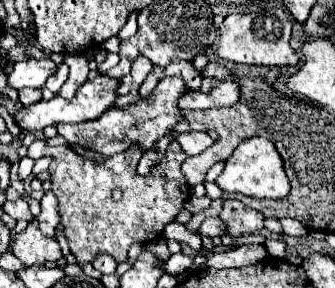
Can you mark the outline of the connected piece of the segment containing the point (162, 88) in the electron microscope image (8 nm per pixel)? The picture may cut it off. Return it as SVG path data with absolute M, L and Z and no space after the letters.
M164 77L158 81L154 91L146 99L138 99L136 103L118 109L110 107L102 117L88 121L88 123L76 123L76 125L58 125L58 135L64 137L68 143L80 145L84 149L96 151L100 155L116 155L126 151L132 143L140 143L142 149L152 149L154 141L168 133L176 125L176 101L186 93L186 85L180 77Z

